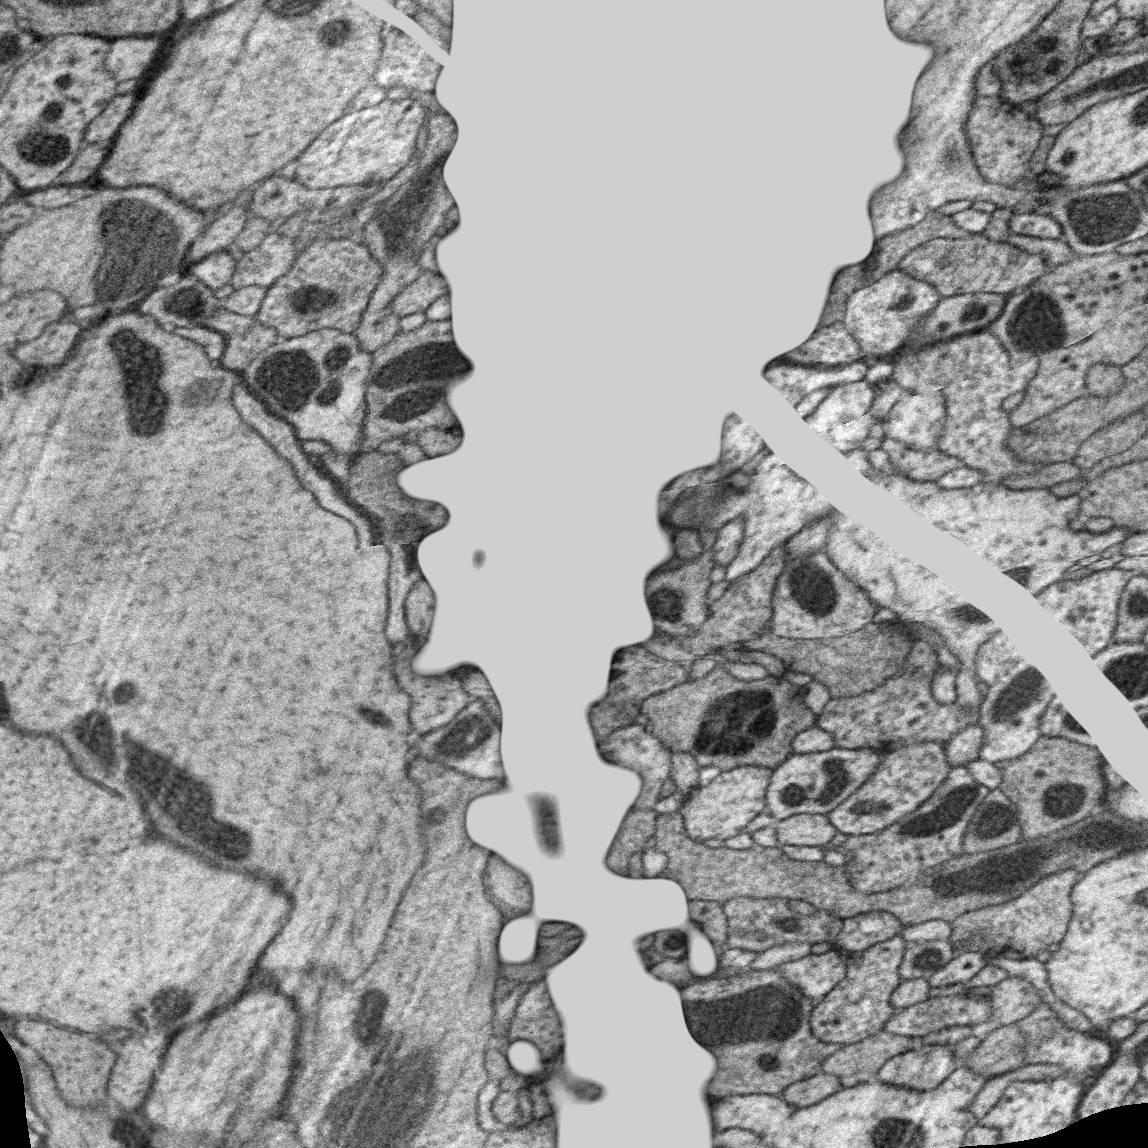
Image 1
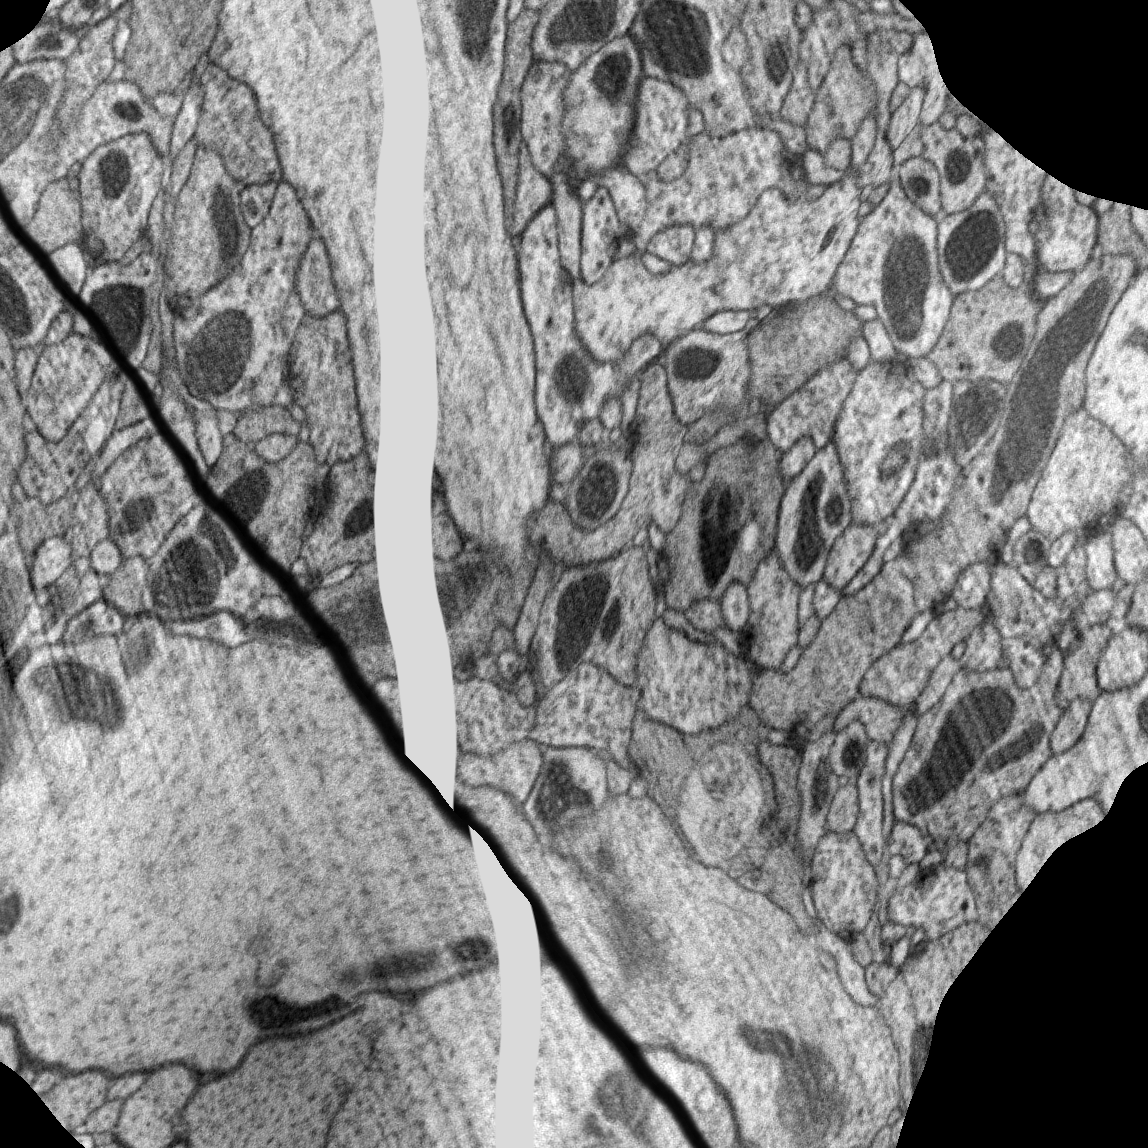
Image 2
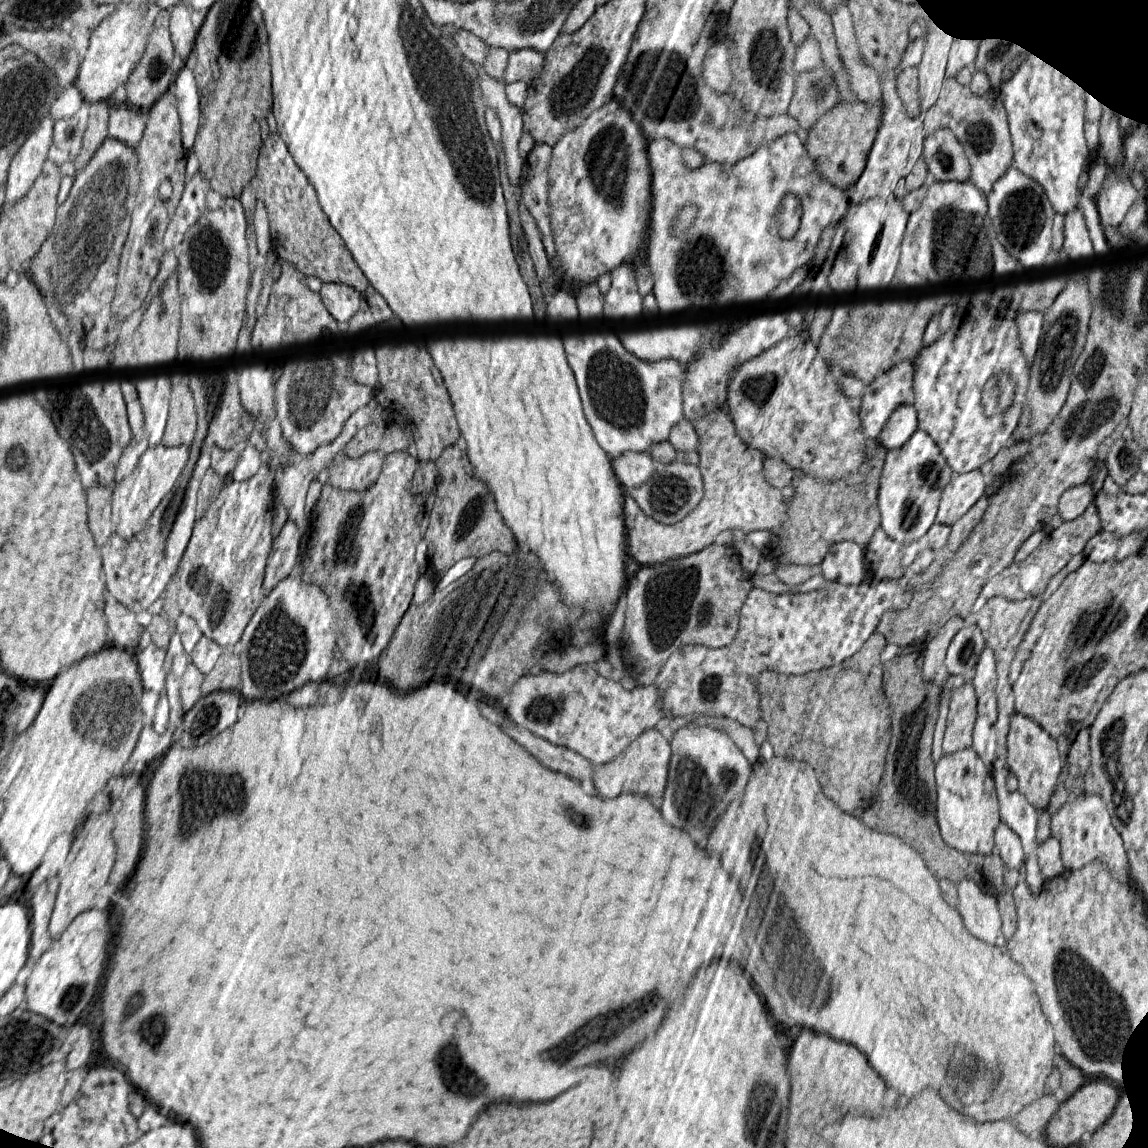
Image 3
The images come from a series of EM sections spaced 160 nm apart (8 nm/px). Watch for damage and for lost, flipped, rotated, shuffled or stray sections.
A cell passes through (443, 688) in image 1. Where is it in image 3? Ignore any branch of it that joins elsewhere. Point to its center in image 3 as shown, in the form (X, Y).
(643, 766)

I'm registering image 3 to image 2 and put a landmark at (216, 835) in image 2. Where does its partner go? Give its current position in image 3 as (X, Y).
(372, 908)

